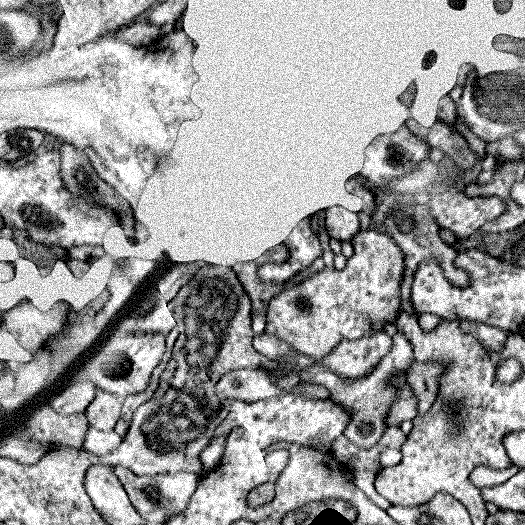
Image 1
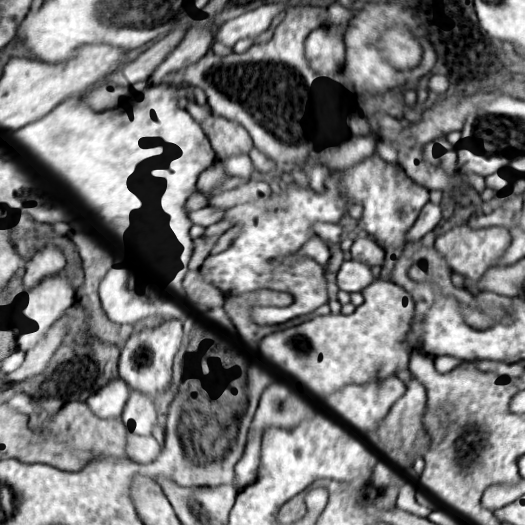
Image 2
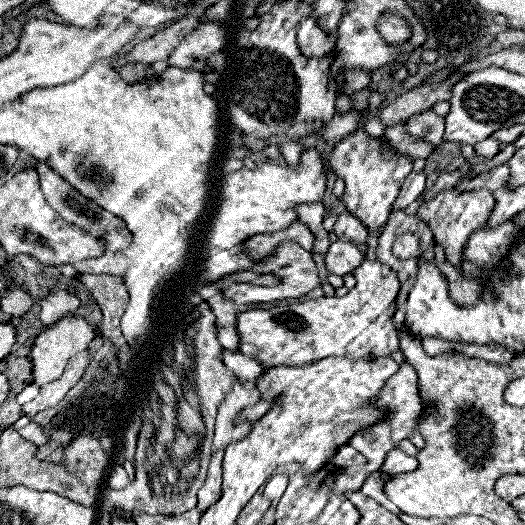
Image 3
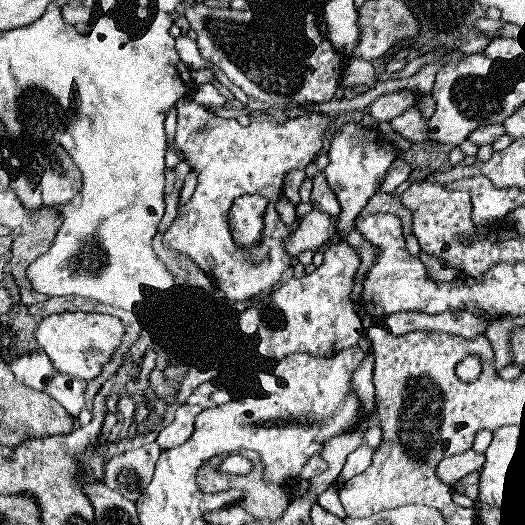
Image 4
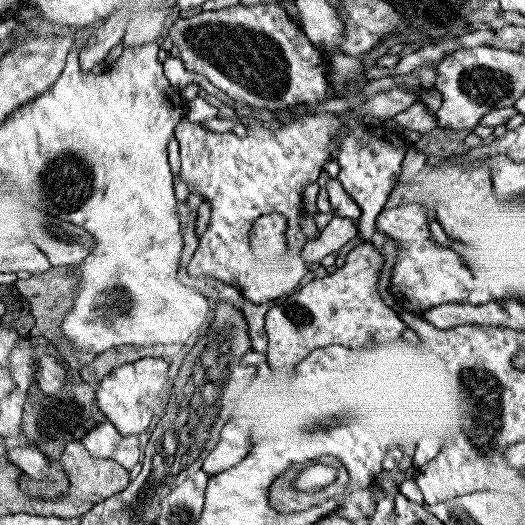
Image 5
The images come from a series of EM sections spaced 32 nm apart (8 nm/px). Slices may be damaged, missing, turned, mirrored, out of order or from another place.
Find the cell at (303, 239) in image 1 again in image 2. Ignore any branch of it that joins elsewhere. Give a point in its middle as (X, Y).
(276, 225)

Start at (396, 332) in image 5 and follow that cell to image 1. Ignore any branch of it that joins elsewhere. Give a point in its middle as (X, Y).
(364, 300)

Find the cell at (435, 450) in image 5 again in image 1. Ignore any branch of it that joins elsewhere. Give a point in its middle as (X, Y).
(389, 457)

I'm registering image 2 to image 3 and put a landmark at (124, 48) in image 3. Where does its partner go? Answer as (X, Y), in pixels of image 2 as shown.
(101, 76)

